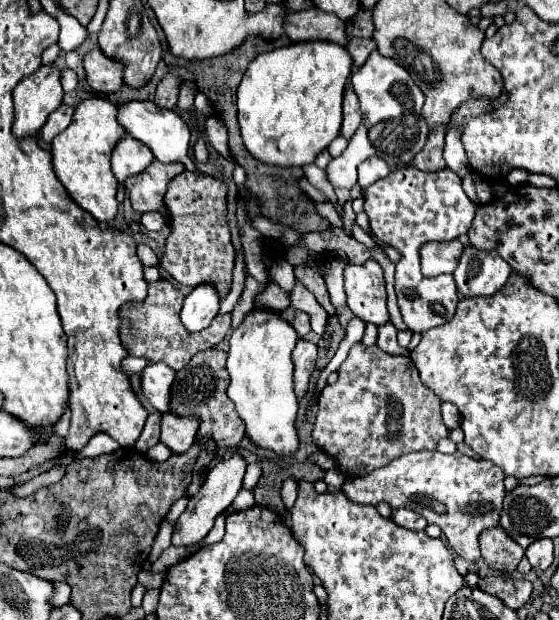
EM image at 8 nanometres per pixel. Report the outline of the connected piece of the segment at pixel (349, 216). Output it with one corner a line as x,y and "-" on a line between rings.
350,197
349,200
344,204
344,213
340,214
340,218
344,224
344,232
347,234
352,233
352,228
356,220
356,214
354,213
351,202
358,197

